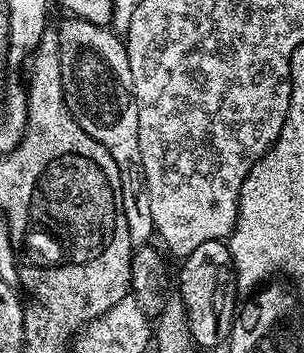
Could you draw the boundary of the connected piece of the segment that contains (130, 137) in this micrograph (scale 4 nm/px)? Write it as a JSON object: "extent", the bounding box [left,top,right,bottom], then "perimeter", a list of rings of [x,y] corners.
{"extent":[58,16,156,248],"perimeter":[[[68,16],[65,19],[58,26],[58,33],[66,108],[70,108],[70,116],[78,120],[82,132],[86,132],[86,136],[94,136],[94,140],[114,156],[118,176],[122,180],[122,212],[126,212],[130,240],[136,248],[149,245],[156,225],[154,216],[150,216],[150,192],[144,179],[142,152],[138,149],[138,104],[132,90],[127,45],[119,33],[95,26],[85,18]]]}

